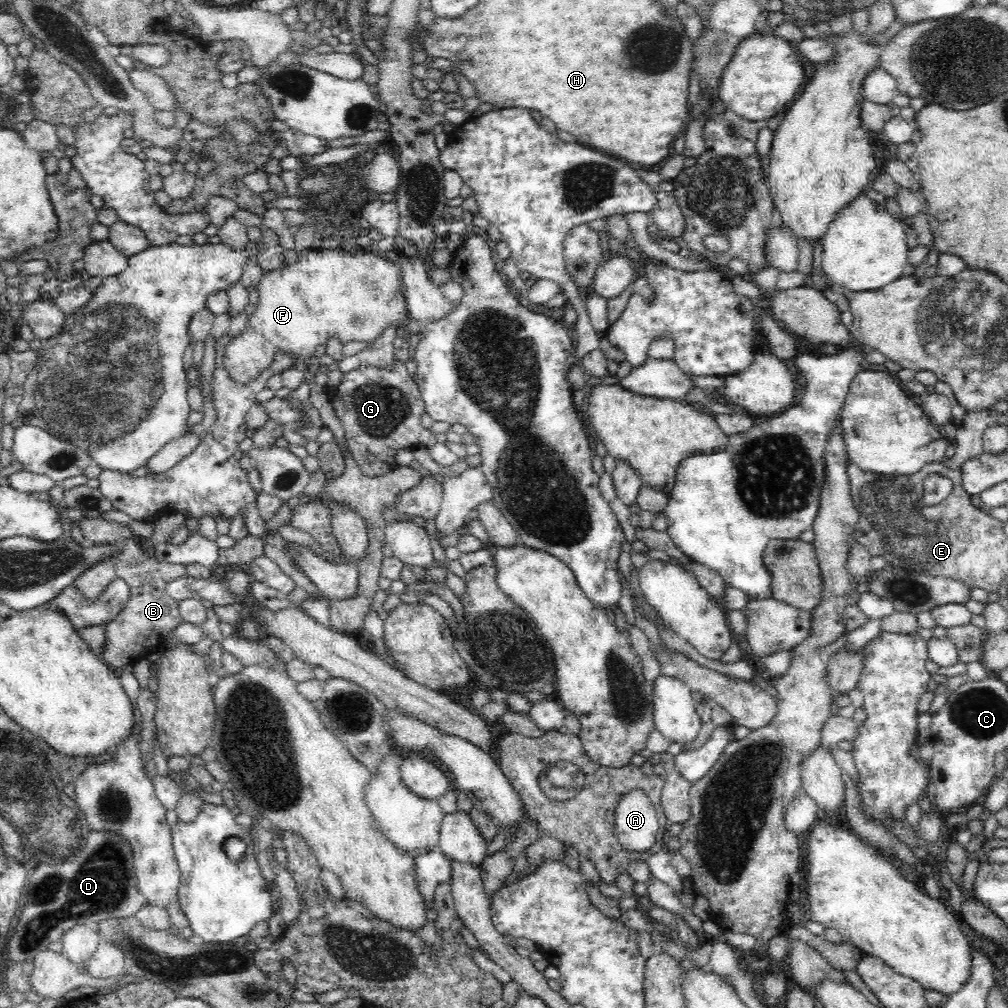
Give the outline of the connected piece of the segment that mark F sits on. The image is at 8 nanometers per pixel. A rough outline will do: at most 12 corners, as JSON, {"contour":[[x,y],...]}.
{"contour":[[302,249],[262,273],[226,346],[250,382],[276,350],[418,331],[399,255]]}

